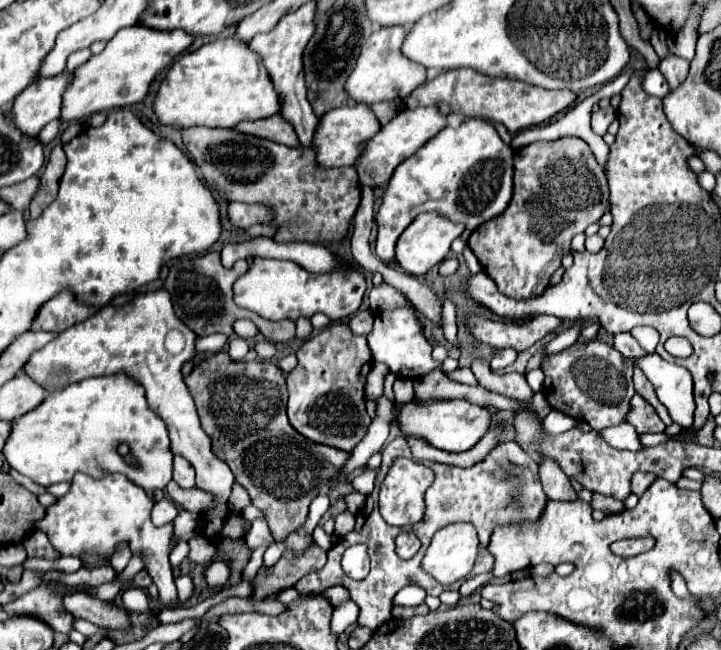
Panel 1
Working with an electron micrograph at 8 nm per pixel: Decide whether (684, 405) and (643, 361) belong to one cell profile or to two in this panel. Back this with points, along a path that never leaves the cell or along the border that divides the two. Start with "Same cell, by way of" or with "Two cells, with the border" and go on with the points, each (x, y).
Same cell, by way of (668, 383)

